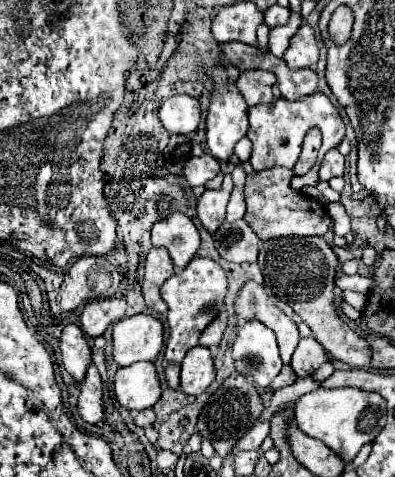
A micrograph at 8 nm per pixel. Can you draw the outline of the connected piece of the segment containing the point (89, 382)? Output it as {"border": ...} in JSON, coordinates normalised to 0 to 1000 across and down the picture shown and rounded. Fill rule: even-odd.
{"border":[[[225,765],[220,786],[205,803],[195,857],[205,878],[220,887],[246,891],[261,883],[261,803],[241,765]]]}

